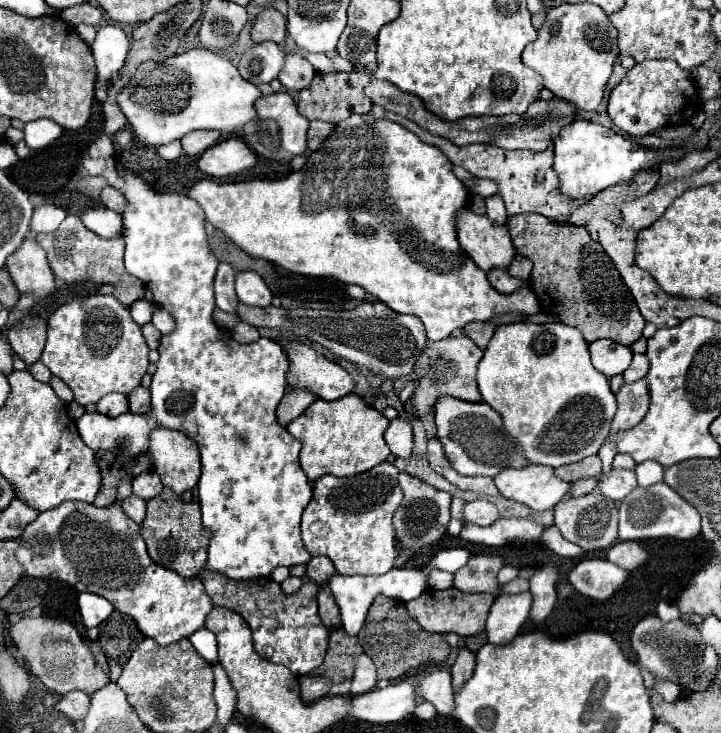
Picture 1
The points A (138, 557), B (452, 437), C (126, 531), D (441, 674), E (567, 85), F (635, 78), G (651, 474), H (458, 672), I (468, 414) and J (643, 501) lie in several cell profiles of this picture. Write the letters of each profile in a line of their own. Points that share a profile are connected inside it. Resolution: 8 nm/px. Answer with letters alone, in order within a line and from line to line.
A C
B I
D
E
F
G
H
J

